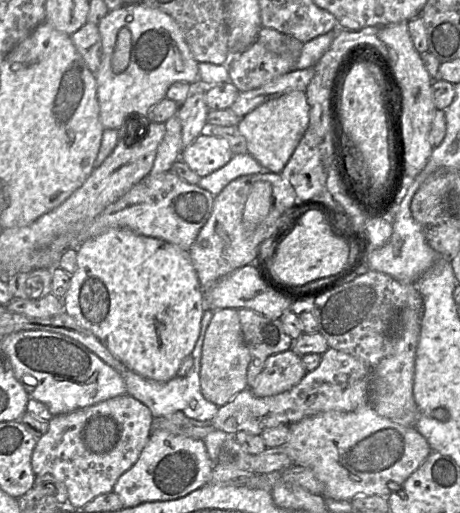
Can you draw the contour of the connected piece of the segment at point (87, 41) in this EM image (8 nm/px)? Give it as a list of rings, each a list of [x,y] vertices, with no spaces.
[[[87,22],[70,37],[87,68],[96,73],[102,61],[102,41],[98,25]]]

